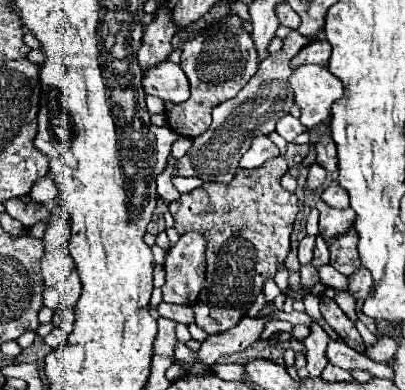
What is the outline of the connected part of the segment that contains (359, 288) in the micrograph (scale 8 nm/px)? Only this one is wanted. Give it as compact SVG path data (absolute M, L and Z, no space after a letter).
M360 267L352 277L348 277L348 289L346 289L358 303L364 301L372 291L372 275L366 271L366 267Z

